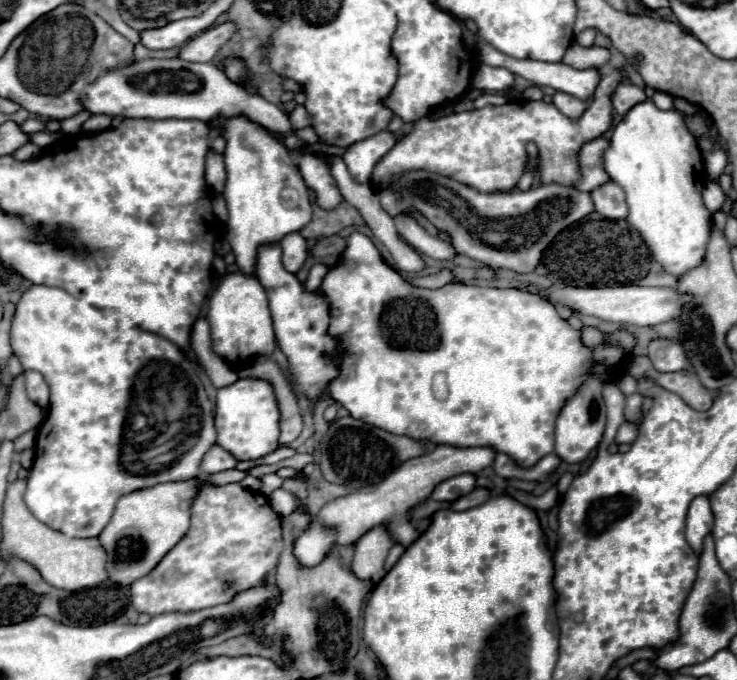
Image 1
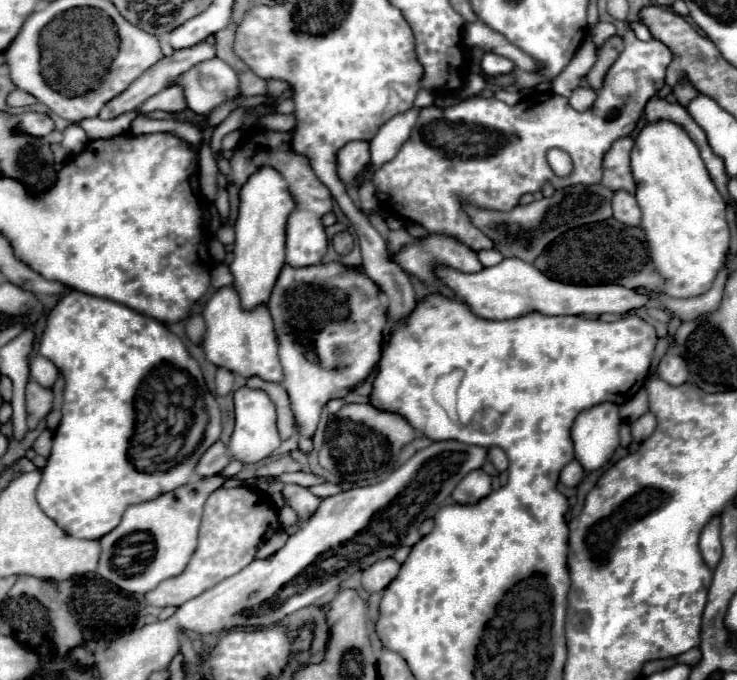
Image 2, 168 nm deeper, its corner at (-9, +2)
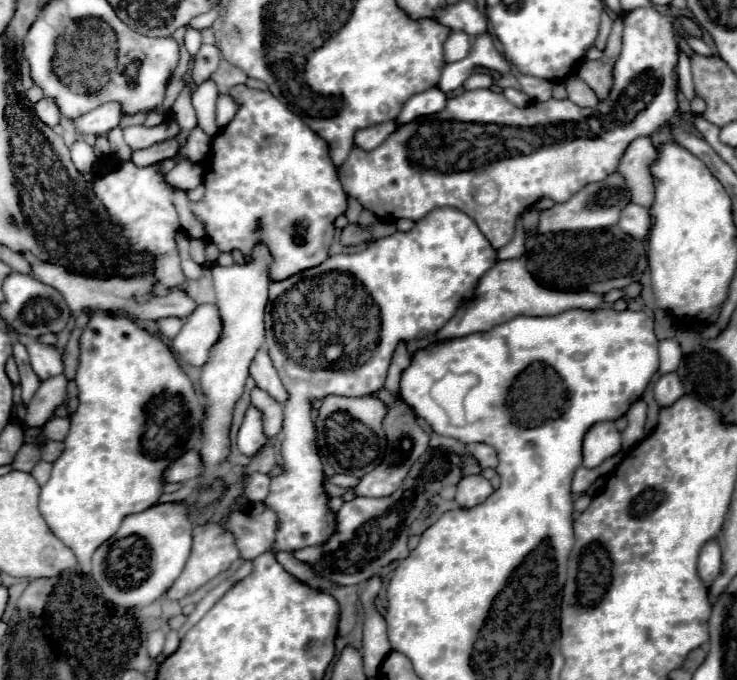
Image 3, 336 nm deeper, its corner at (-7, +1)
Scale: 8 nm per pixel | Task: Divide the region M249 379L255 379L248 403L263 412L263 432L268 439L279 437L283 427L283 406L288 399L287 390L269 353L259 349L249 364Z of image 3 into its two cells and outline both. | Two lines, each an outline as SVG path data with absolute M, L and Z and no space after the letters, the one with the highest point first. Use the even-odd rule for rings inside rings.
M264 348L257 351L249 364L249 379L255 379L253 385L267 391L279 403L283 404L288 399L287 390L279 378L277 368Z
M253 385L252 390L251 399L248 400L248 403L255 405L263 412L263 432L265 432L266 437L270 440L273 440L273 437L277 439L283 427L282 403L255 385Z

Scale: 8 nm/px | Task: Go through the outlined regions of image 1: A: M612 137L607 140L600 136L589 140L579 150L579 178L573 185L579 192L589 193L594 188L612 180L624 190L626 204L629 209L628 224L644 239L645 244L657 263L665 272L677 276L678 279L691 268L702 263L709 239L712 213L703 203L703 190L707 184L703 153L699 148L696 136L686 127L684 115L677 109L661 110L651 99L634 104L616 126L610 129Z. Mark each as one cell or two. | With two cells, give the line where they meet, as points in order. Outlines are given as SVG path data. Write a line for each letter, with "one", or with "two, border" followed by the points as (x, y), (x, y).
A: two, border (609, 140), (603, 151), (601, 162), (603, 170), (610, 179)

